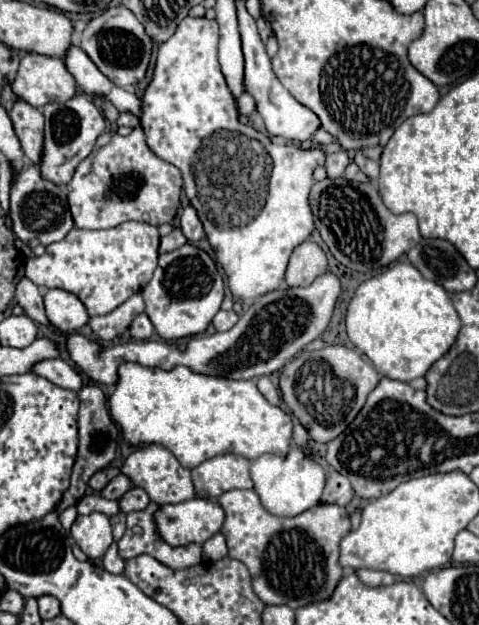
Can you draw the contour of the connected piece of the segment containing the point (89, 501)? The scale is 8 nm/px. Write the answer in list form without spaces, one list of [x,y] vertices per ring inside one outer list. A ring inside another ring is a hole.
[[[93,493],[93,495],[85,495],[79,503],[77,503],[77,511],[81,515],[89,515],[93,511],[99,511],[99,513],[105,513],[105,515],[115,515],[119,513],[119,503],[117,501],[109,501],[105,497],[101,497],[99,493]]]

